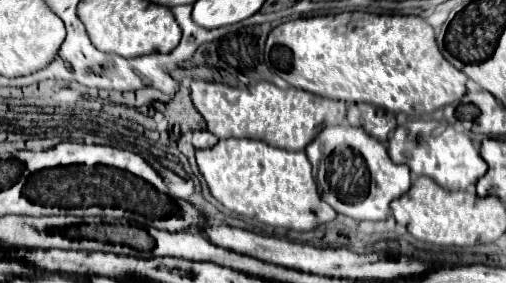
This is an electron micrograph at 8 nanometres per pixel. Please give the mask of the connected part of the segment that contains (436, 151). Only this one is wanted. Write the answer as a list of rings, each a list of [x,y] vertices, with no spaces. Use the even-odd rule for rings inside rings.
[[[413,118],[403,126],[397,126],[389,136],[389,156],[397,164],[407,164],[411,174],[429,176],[447,190],[465,190],[487,172],[487,164],[473,148],[469,136],[457,132],[445,120],[437,122],[431,118]]]

